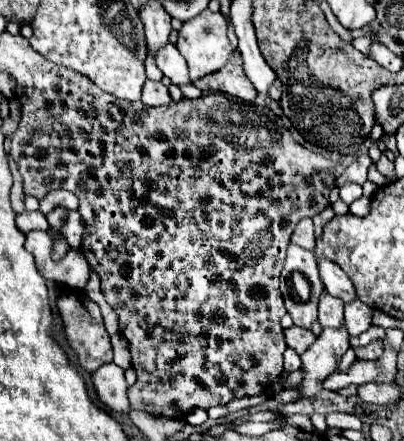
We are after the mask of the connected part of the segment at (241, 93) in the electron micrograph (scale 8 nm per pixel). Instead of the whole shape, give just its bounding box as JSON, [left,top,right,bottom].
[194,54,256,102]

